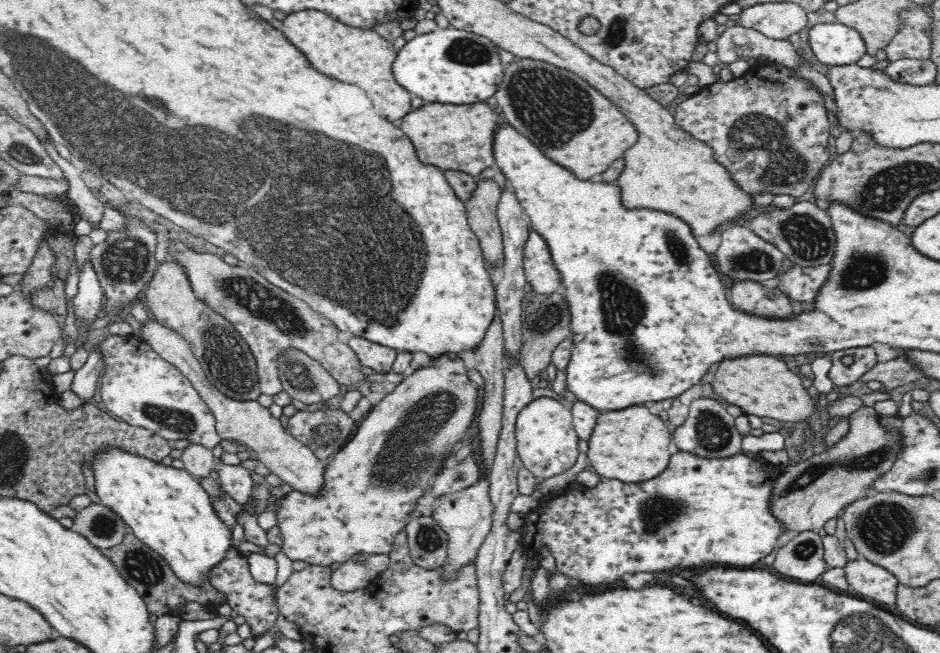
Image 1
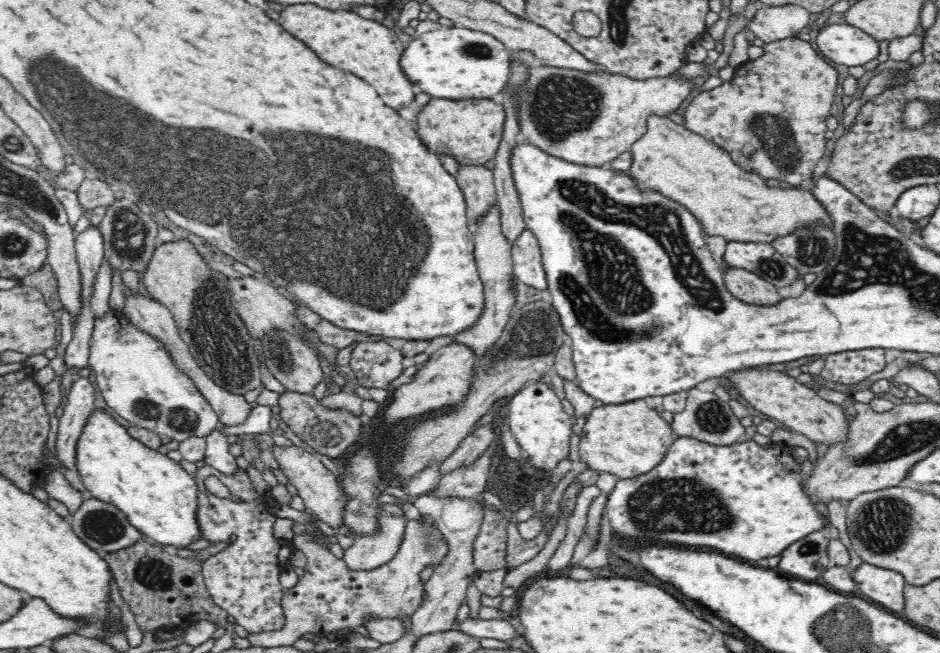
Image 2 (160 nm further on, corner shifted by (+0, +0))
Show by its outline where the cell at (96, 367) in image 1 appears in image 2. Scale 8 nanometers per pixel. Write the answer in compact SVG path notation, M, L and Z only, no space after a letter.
M84 373L76 377L72 383L68 394L68 402L65 405L62 416L60 416L60 425L55 439L54 456L60 462L60 465L66 469L74 469L76 467L76 440L80 436L80 432L86 425L88 414L95 408L94 388L92 382L88 381L87 375Z

